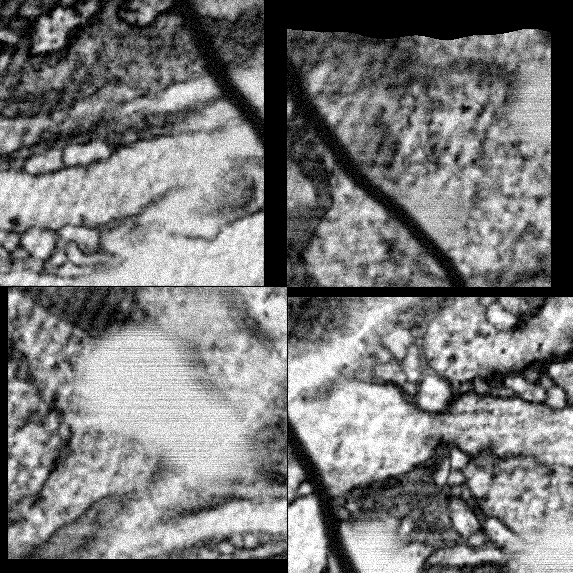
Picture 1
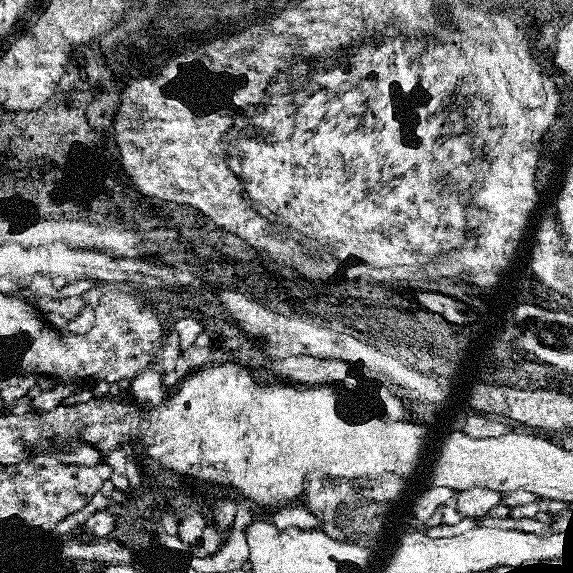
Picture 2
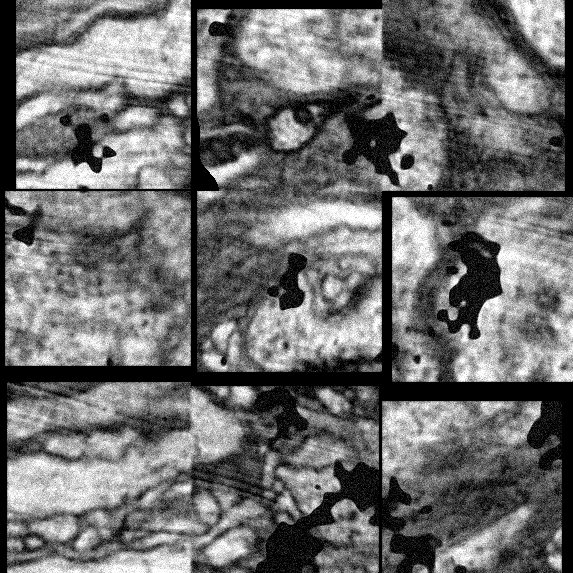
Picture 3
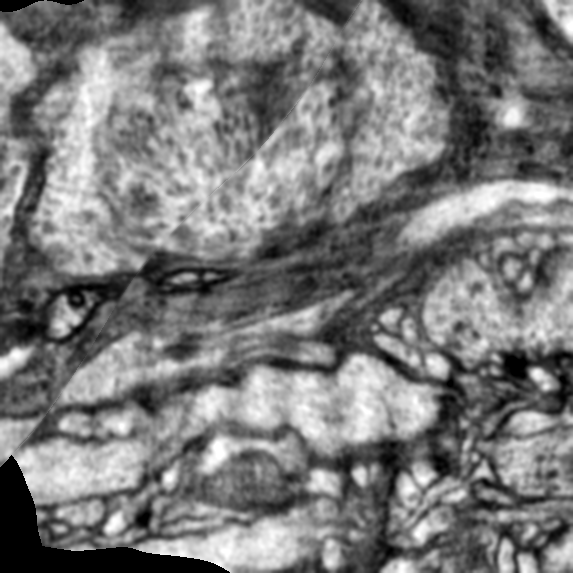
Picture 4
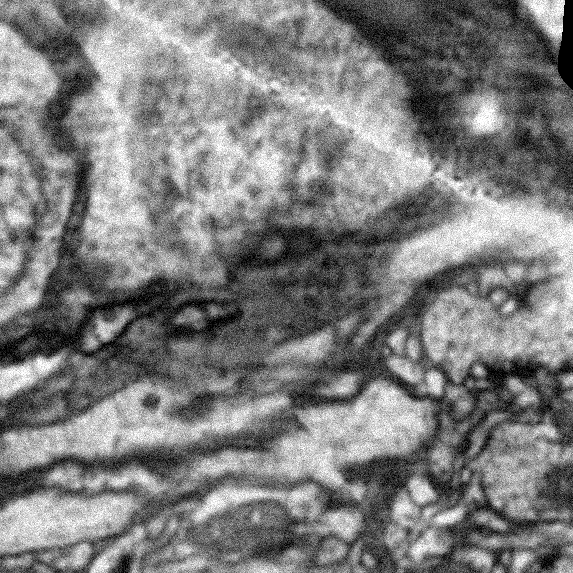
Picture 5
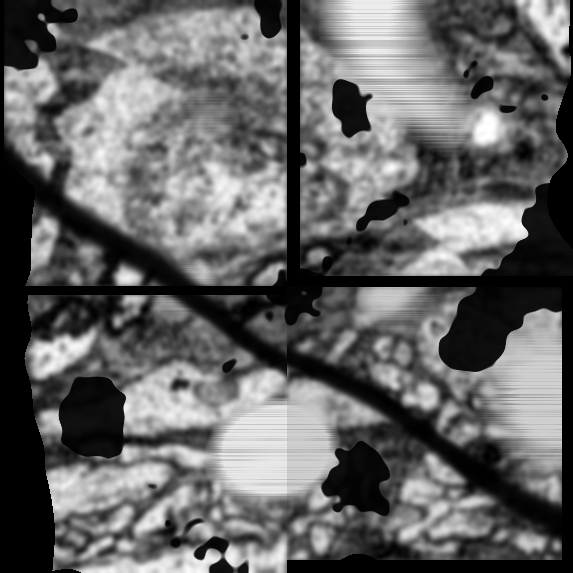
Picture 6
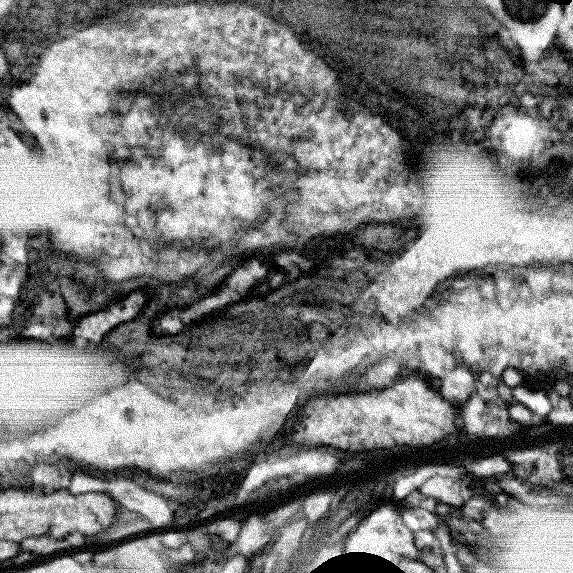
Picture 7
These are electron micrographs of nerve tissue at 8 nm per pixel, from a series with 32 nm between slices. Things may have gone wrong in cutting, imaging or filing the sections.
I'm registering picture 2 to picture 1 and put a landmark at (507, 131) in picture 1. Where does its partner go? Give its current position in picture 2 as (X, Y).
(343, 94)

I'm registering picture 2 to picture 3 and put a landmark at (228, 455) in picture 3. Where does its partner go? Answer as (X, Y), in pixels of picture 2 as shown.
(165, 461)

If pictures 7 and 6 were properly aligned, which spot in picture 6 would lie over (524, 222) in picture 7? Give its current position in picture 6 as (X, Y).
(491, 211)

